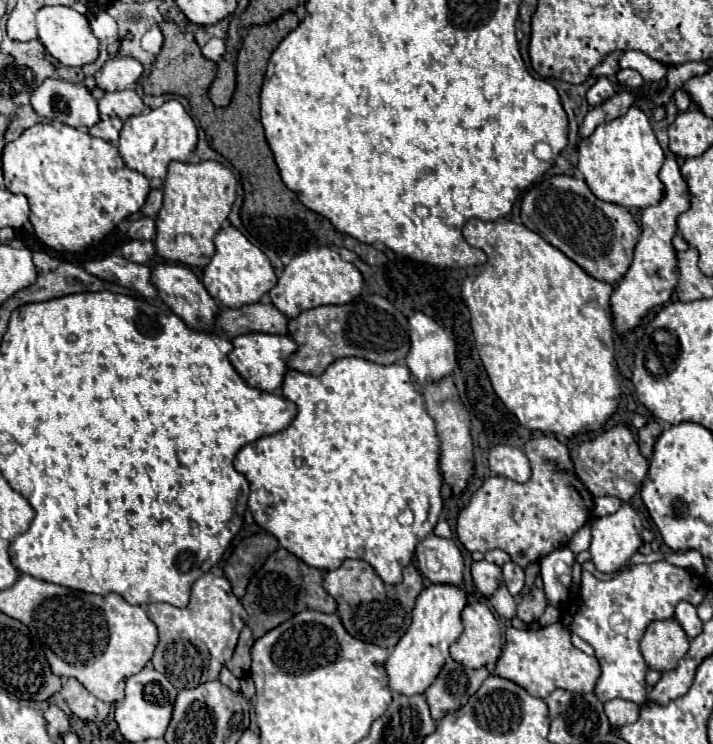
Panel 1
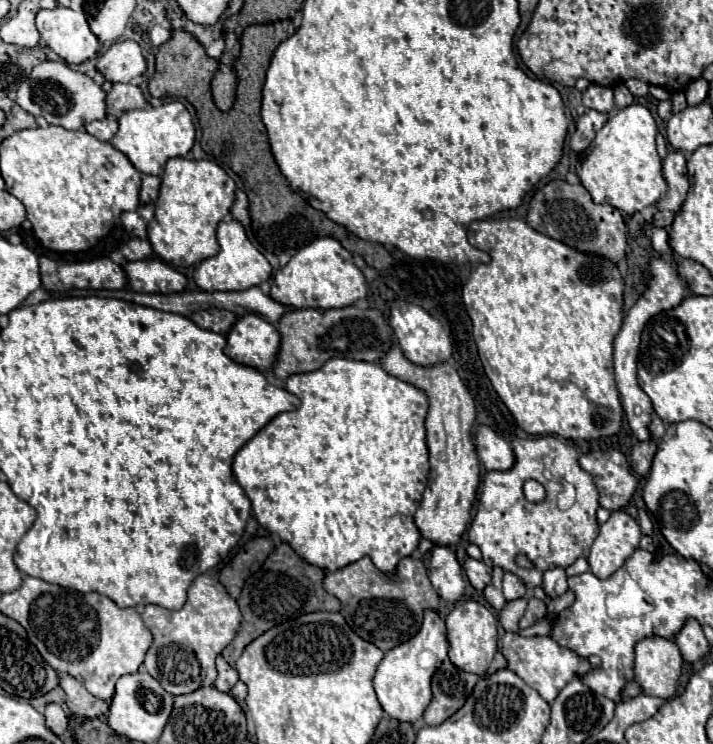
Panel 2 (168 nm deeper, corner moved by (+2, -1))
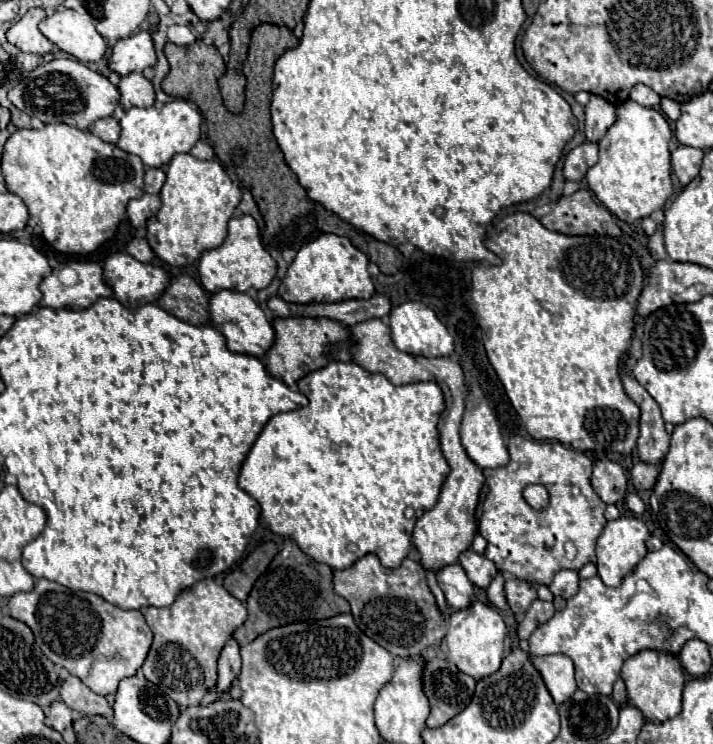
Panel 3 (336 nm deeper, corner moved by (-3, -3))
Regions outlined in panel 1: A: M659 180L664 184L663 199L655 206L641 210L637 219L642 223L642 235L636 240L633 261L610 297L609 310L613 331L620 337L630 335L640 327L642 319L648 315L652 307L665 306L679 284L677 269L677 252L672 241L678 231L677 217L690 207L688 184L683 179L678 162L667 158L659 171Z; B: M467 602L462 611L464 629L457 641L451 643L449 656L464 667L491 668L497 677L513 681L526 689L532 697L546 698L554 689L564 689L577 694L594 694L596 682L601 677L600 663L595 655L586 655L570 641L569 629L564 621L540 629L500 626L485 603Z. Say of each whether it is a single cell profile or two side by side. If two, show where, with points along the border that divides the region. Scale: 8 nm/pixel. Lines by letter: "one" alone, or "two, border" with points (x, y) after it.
A: one
B: two, border (503, 629), (503, 643), (500, 654), (495, 663), (490, 667)

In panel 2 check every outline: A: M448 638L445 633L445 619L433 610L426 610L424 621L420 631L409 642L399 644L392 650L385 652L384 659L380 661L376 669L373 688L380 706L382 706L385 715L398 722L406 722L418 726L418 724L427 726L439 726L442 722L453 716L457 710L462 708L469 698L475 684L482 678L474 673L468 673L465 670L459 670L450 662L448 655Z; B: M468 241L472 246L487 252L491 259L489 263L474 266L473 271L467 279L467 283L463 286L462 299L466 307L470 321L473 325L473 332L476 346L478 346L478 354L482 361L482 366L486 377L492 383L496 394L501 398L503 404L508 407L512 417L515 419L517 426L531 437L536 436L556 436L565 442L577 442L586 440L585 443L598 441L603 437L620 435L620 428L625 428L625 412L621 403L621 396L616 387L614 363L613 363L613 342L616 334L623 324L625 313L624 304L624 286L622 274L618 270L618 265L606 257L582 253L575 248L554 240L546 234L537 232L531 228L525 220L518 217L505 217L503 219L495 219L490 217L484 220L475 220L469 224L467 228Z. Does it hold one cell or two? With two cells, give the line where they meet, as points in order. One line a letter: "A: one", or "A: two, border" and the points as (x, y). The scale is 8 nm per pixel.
A: two, border (447, 658), (435, 669), (430, 678), (431, 697), (429, 704), (423, 711), (421, 721)
B: one

